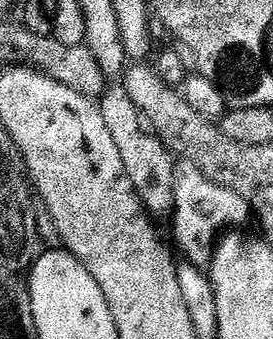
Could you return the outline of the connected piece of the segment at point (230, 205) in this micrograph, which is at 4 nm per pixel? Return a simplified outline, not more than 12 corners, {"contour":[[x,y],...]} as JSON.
{"contour":[[176,161],[175,242],[210,267],[224,232],[253,218],[237,192]]}

